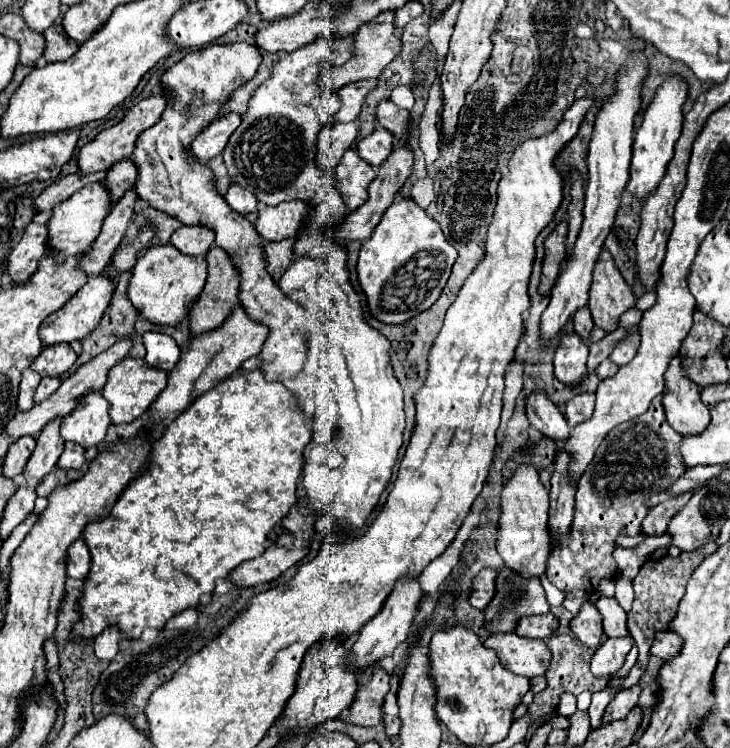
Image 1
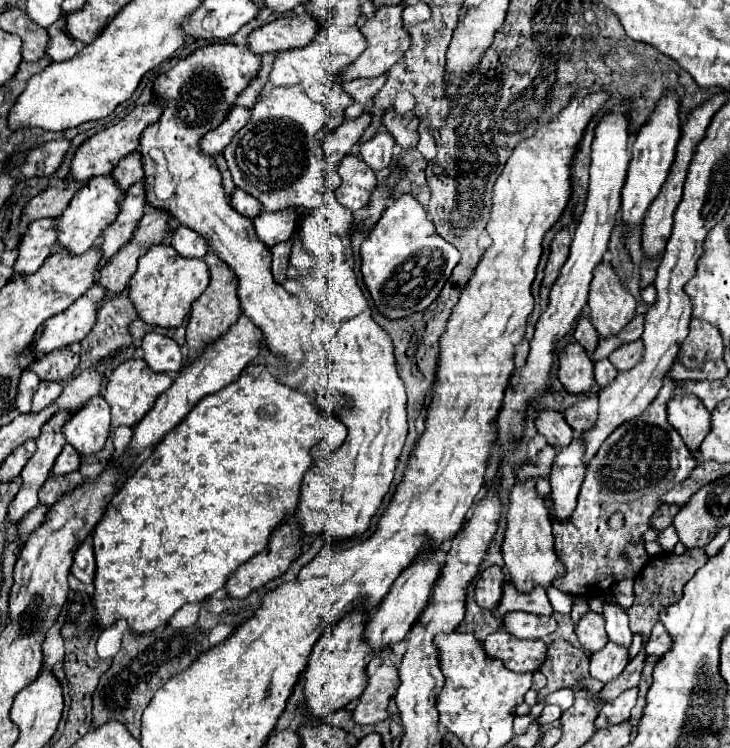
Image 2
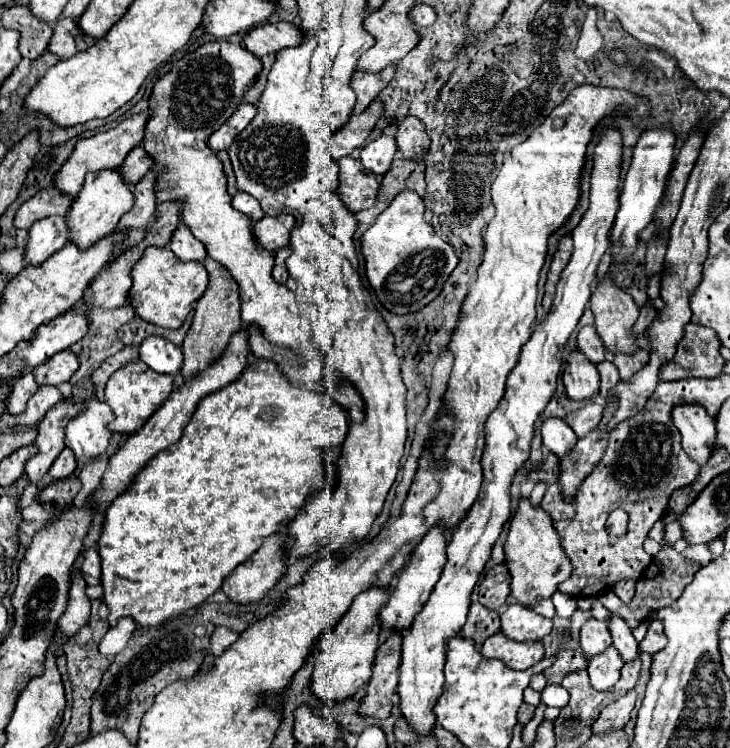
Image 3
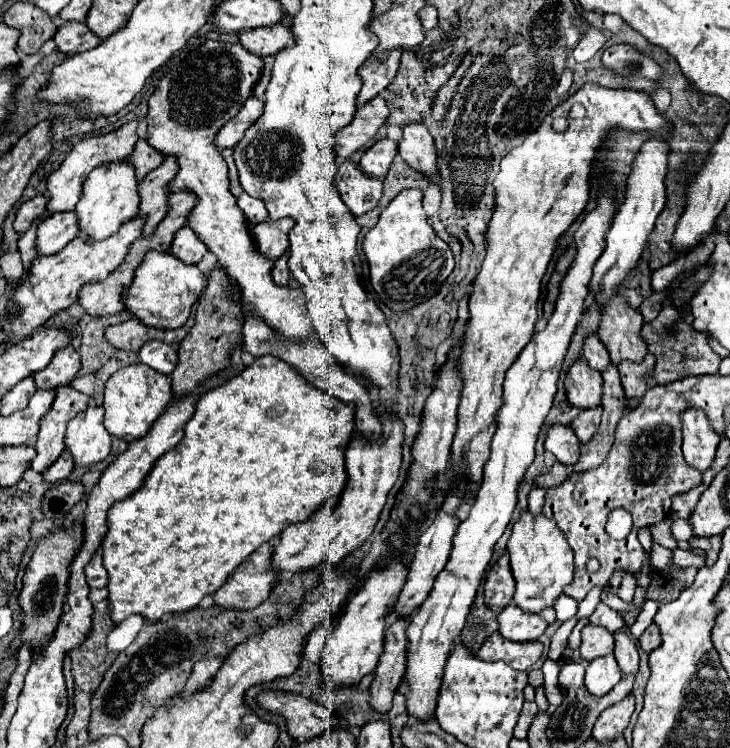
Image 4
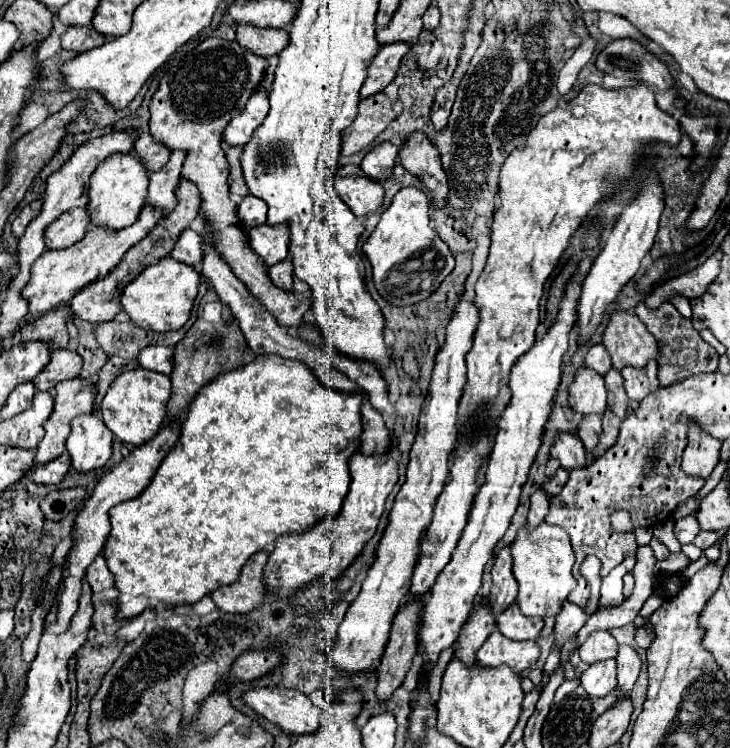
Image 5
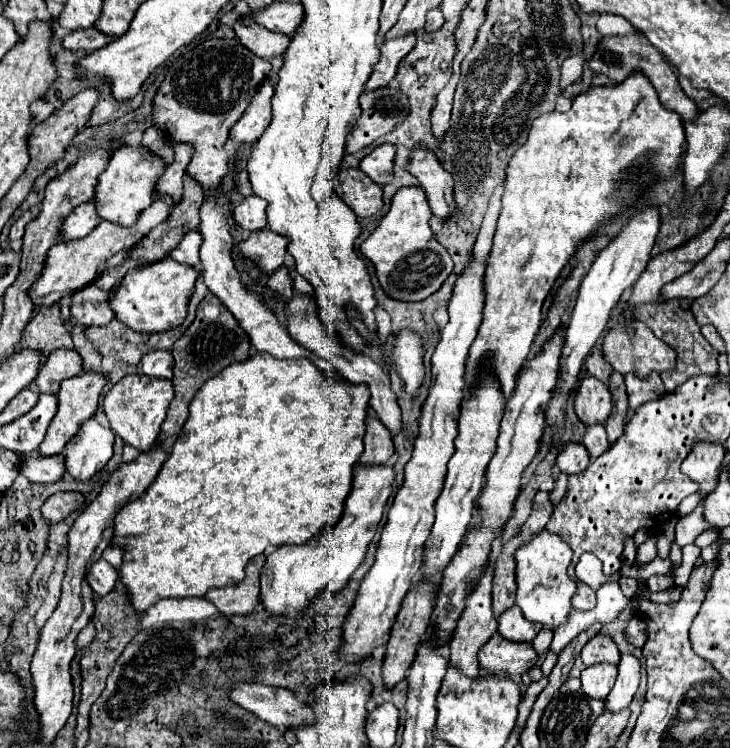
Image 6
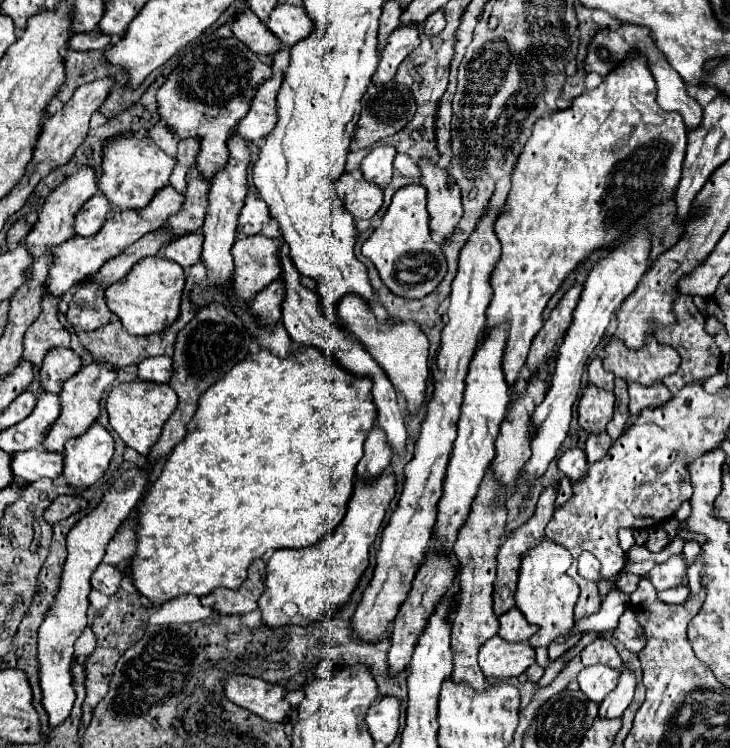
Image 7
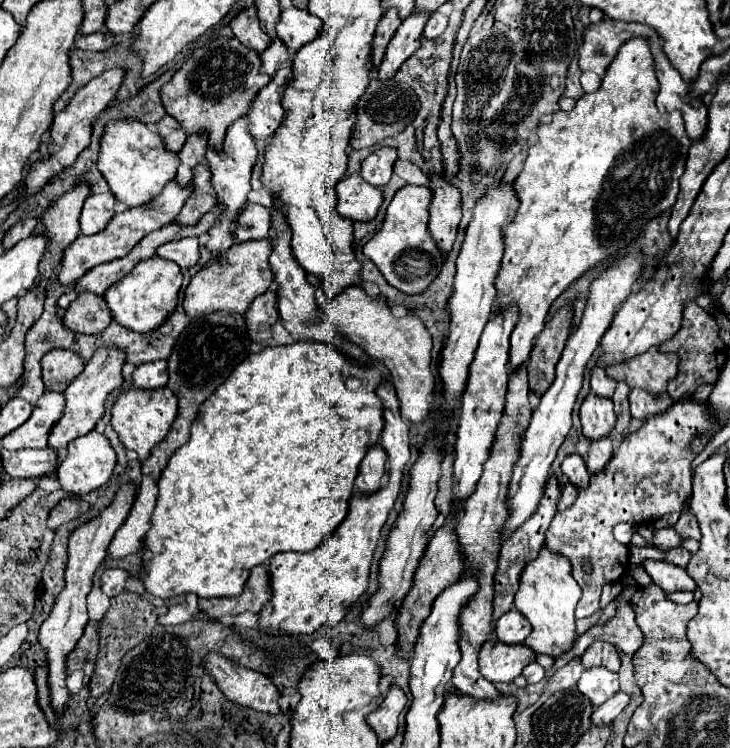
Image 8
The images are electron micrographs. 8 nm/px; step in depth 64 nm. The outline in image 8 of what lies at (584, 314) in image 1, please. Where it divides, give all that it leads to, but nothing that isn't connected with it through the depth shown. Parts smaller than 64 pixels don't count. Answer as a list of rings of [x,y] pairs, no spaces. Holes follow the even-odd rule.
[[[598,366],[592,368],[590,386],[592,386],[592,392],[598,392],[598,396],[604,396],[604,398],[612,398],[616,390],[616,382],[610,376],[606,376],[604,368],[598,368]]]

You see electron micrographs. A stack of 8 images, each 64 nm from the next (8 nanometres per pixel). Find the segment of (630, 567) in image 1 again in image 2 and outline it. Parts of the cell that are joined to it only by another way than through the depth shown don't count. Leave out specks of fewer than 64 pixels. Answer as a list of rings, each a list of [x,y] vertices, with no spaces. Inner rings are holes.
[[[668,526],[664,532],[660,532],[660,534],[658,534],[656,542],[662,546],[662,550],[664,550],[664,552],[672,552],[674,544],[678,544],[678,536],[676,536],[676,530],[674,530],[672,526]]]

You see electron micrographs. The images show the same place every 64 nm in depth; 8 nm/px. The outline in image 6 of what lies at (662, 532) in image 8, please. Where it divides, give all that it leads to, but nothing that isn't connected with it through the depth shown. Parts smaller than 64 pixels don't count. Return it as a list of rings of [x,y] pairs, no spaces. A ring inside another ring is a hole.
[[[656,534],[650,536],[644,544],[636,546],[636,564],[638,566],[644,566],[656,558],[656,544],[654,542],[656,542]]]

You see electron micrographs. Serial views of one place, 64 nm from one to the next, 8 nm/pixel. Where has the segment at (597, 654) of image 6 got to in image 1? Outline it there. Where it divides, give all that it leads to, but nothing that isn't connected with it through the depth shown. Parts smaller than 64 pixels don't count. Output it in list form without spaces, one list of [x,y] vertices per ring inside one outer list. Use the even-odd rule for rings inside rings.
[[[590,602],[582,604],[580,612],[570,620],[570,630],[574,632],[574,636],[582,644],[586,644],[590,648],[598,646],[600,644],[600,636],[602,636],[604,630],[602,630],[600,612],[596,612],[596,606],[590,604]]]

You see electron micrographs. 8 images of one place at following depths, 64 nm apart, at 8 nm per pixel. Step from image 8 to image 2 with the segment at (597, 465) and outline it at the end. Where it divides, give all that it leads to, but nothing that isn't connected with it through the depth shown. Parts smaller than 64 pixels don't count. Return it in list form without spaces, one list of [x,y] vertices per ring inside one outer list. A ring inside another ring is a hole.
[[[584,398],[570,408],[566,408],[566,422],[572,426],[576,436],[580,436],[582,428],[592,428],[592,422],[596,420],[598,412],[598,400],[596,398]]]

